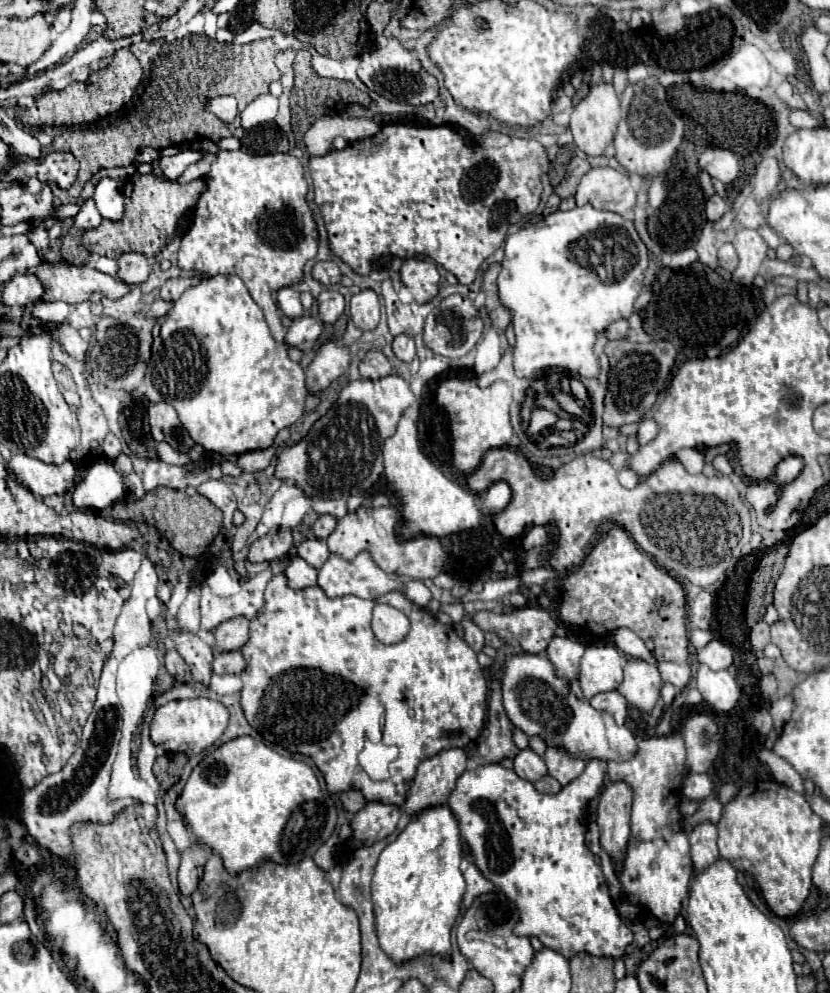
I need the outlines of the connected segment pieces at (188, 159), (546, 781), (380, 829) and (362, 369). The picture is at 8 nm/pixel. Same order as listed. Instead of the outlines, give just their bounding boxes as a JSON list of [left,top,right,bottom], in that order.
[[161,150,201,178],[535,776,561,794],[351,802,401,846],[359,352,391,380]]

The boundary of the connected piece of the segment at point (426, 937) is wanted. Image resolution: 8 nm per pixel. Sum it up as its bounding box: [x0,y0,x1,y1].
[371,806,465,964]

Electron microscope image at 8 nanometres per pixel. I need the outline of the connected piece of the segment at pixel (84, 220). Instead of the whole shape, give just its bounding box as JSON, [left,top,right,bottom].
[75,200,103,230]

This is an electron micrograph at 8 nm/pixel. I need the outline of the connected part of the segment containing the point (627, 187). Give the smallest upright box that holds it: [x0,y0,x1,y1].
[575,168,637,214]

